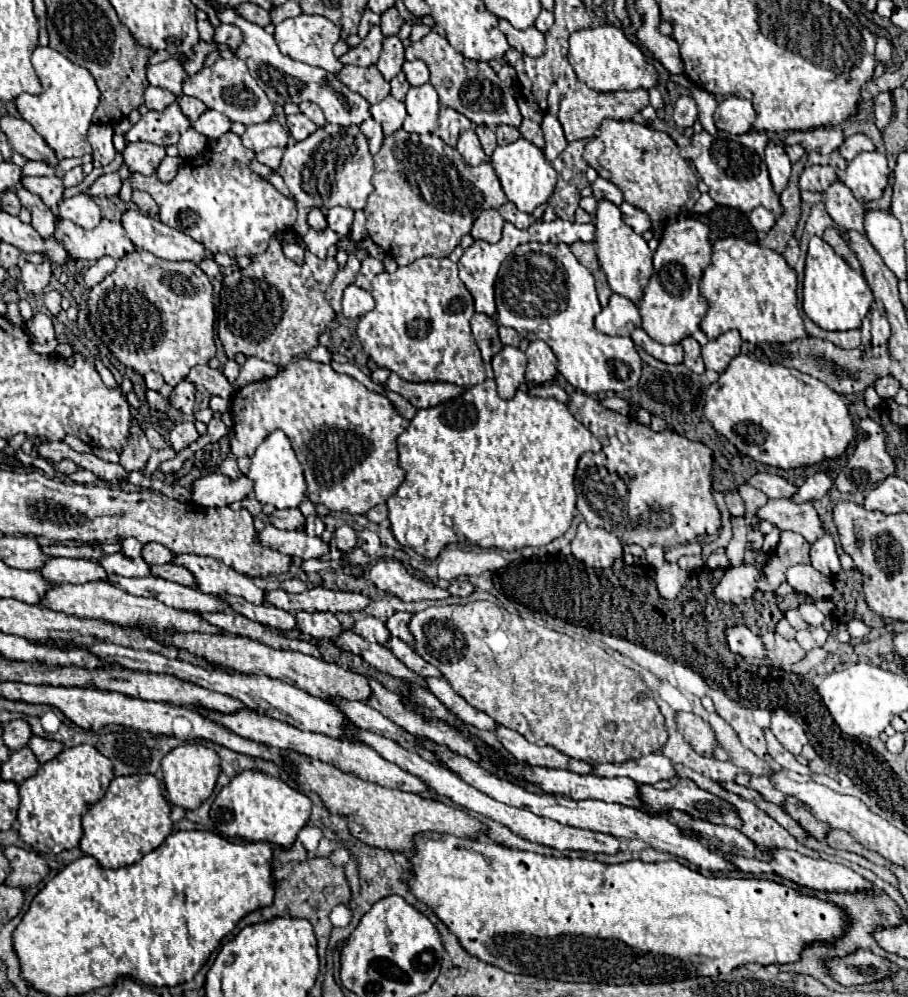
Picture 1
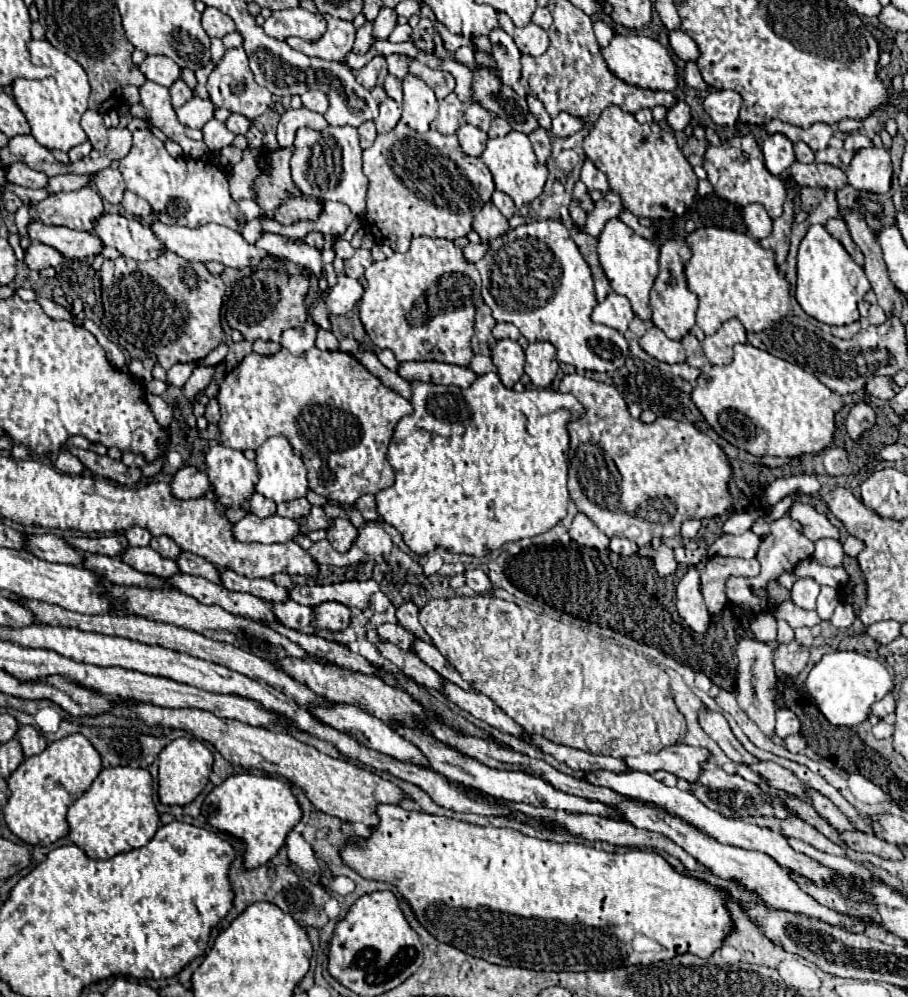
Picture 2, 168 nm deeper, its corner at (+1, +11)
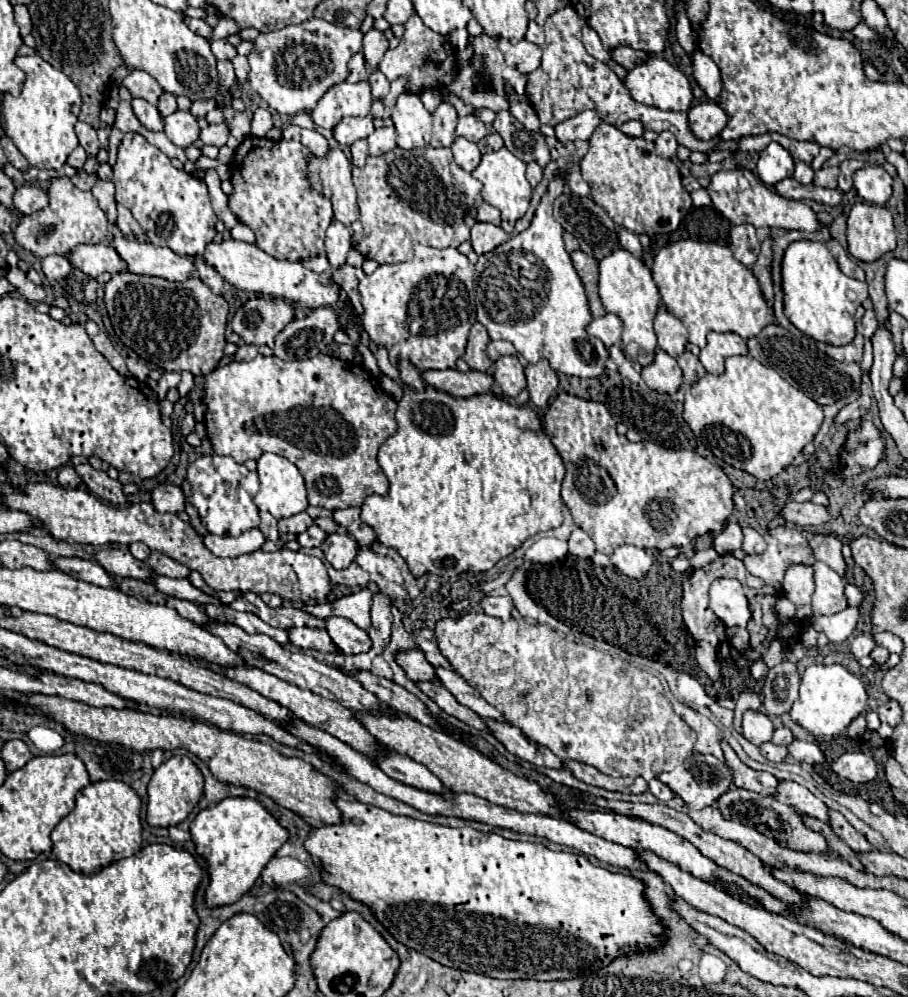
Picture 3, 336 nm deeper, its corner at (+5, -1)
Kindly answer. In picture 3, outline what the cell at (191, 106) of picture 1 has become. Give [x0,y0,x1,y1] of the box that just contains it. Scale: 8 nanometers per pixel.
[158,93,176,117]

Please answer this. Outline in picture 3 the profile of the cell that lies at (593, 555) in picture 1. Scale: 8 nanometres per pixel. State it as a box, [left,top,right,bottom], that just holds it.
[568,529,594,557]

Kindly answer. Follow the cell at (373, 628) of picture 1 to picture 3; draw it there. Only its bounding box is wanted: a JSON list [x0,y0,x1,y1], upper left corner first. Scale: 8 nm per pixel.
[396,649,436,683]

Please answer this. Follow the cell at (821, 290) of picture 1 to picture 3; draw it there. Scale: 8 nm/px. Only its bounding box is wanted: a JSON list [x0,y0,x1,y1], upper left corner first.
[782,241,868,347]

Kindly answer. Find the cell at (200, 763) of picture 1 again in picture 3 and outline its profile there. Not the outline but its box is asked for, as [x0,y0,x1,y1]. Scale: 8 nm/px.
[146,757,204,827]

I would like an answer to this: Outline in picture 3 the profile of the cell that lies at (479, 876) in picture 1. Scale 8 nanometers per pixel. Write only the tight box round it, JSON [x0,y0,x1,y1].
[304,797,664,981]

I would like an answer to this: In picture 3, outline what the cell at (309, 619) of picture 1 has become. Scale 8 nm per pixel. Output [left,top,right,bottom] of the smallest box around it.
[326,617,372,655]

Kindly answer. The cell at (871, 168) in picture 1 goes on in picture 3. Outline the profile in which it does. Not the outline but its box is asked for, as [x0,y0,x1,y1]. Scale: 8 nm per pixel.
[854,167,892,205]

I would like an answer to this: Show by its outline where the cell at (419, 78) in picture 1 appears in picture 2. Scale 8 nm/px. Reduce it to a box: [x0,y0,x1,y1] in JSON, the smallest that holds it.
[388,55,410,79]

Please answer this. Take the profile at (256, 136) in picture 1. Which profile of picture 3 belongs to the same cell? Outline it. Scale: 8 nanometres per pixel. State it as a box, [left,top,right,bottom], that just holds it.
[200,123,228,147]

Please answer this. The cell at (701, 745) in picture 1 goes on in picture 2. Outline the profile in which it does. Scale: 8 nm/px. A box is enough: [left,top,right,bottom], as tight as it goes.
[698,709,758,765]

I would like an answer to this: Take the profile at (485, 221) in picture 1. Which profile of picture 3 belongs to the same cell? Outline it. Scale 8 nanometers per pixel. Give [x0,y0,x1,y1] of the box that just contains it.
[472,223,510,255]

